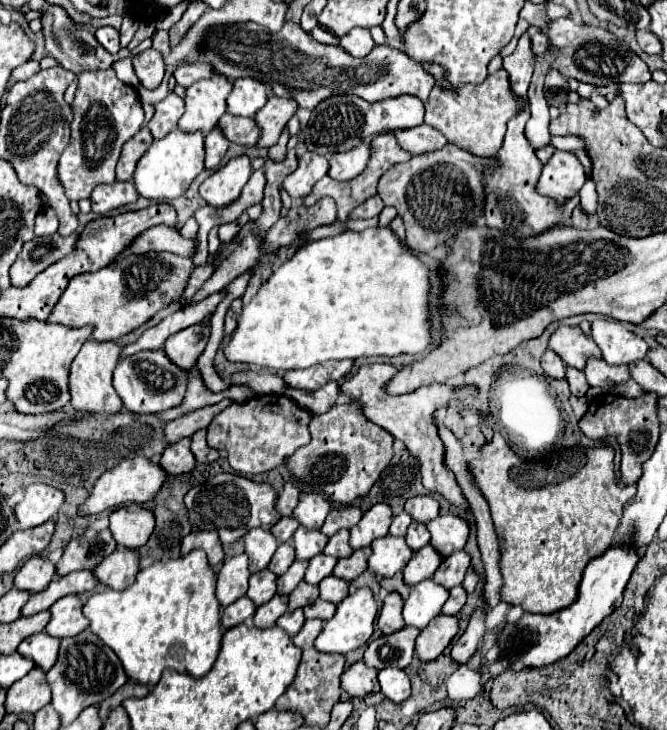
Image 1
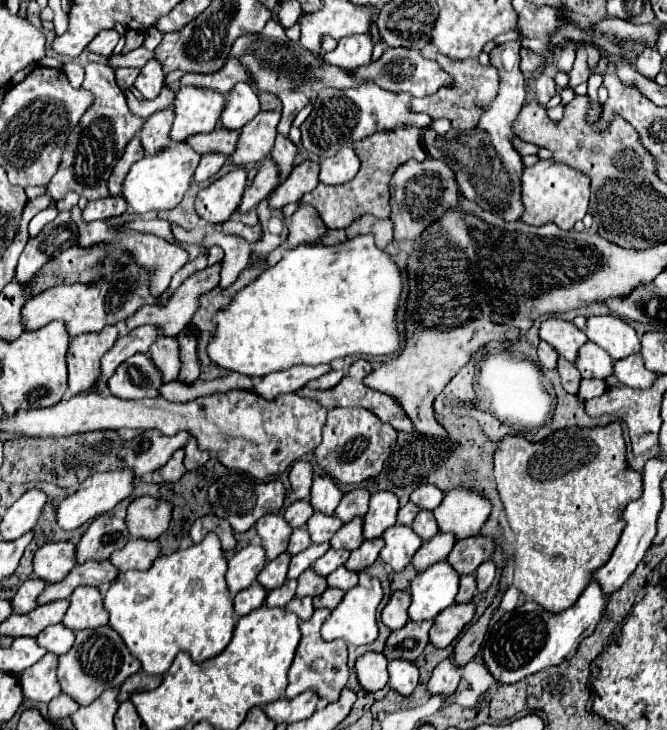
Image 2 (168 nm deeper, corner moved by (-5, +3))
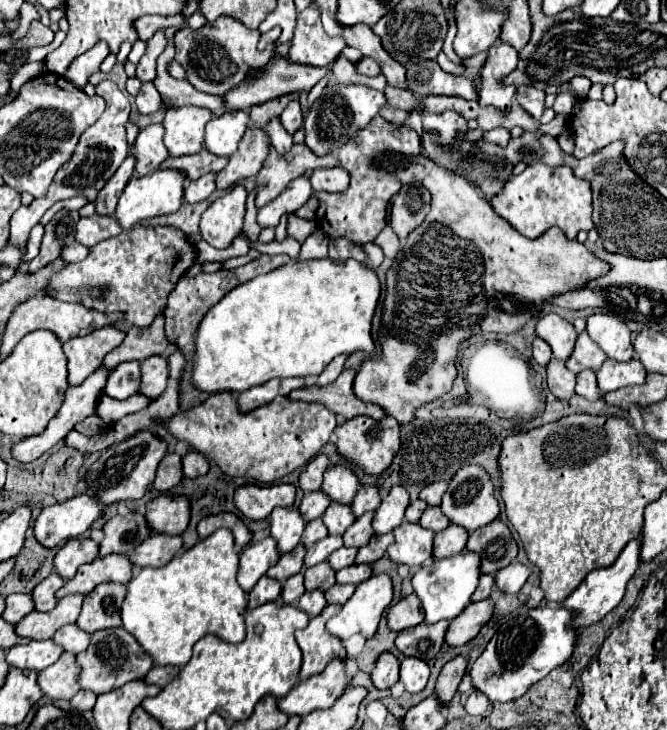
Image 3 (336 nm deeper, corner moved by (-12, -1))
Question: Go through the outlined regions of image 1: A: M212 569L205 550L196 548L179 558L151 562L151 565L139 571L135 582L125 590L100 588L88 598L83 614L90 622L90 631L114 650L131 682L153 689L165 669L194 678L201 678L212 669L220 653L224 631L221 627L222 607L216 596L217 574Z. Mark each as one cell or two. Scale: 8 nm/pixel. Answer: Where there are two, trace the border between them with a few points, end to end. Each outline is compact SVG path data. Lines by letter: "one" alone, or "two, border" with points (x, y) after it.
A: one

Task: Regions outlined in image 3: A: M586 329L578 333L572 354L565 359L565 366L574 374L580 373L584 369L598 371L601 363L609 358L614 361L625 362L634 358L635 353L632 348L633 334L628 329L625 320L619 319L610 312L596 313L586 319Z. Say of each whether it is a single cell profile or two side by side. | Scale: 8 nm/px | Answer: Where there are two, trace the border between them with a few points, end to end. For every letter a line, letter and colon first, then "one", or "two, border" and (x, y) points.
A: two, border (585, 329), (587, 335), (607, 357)

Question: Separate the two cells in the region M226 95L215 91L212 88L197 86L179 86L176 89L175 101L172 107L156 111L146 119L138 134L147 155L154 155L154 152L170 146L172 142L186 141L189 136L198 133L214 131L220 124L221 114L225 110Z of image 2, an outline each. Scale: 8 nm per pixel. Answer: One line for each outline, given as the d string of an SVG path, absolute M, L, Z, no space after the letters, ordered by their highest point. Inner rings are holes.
M179 86L172 104L172 110L175 110L170 132L172 142L214 131L220 124L225 105L226 95L212 88Z
M172 107L156 111L146 119L138 134L147 155L154 155L154 152L172 144L170 132L173 126L175 110Z

